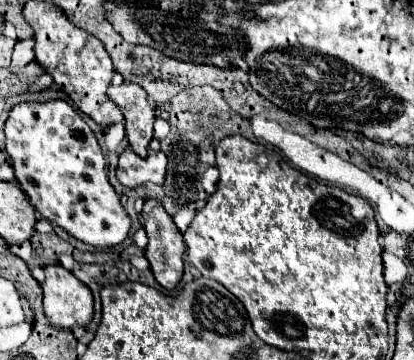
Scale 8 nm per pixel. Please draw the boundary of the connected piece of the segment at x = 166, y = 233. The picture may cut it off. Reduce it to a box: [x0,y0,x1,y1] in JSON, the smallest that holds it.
[141,199,185,289]

